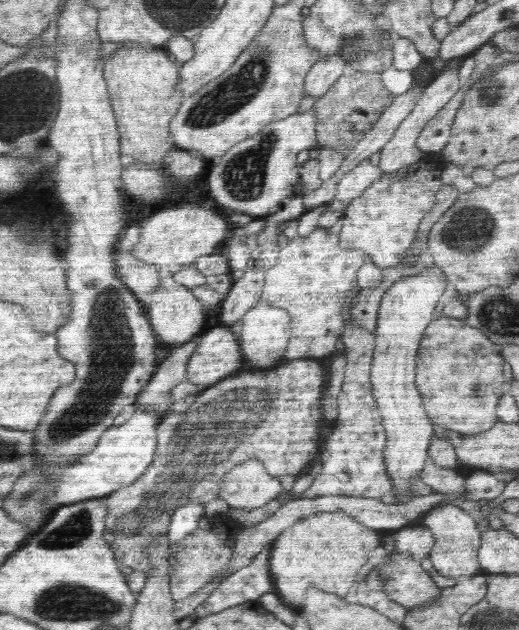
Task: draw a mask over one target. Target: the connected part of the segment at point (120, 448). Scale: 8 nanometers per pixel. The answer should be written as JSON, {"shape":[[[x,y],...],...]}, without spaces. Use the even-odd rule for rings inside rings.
{"shape":[[[137,409],[131,418],[120,427],[110,427],[98,447],[88,455],[80,455],[78,463],[68,465],[64,471],[54,471],[48,482],[54,484],[54,493],[46,499],[53,508],[78,503],[78,501],[104,497],[118,491],[124,485],[134,483],[146,467],[152,463],[157,447],[157,425],[160,420],[146,410]],[[56,477],[60,477],[56,481]]]}

